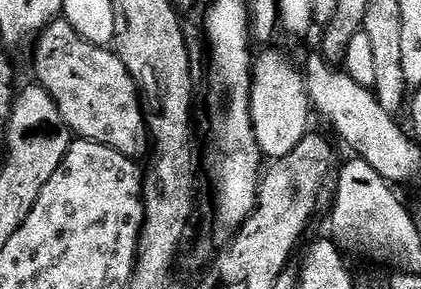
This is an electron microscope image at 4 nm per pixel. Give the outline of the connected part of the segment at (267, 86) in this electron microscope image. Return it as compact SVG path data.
M262 57L259 61L257 58L252 65L250 114L263 158L287 157L311 128L312 106L305 76L299 70L297 73L282 57Z

